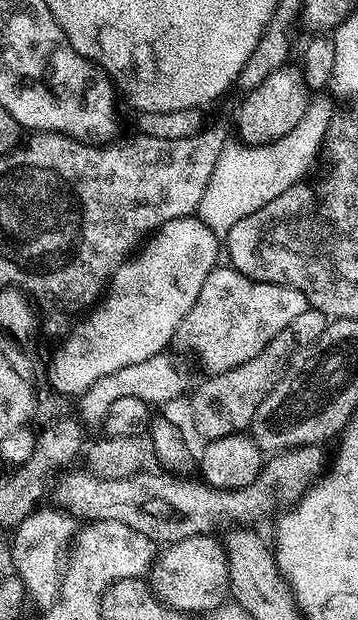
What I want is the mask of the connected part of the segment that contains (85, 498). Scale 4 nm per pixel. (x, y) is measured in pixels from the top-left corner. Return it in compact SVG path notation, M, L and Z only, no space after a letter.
M321 446L293 447L291 451L271 454L262 464L262 472L252 485L235 491L212 487L205 481L188 483L170 473L154 475L153 470L132 477L101 479L89 470L67 470L59 474L54 487L53 506L74 516L78 521L120 521L136 533L144 533L155 545L179 543L193 535L208 535L221 523L254 525L272 511L289 508L310 490L315 479L323 472L328 455Z

